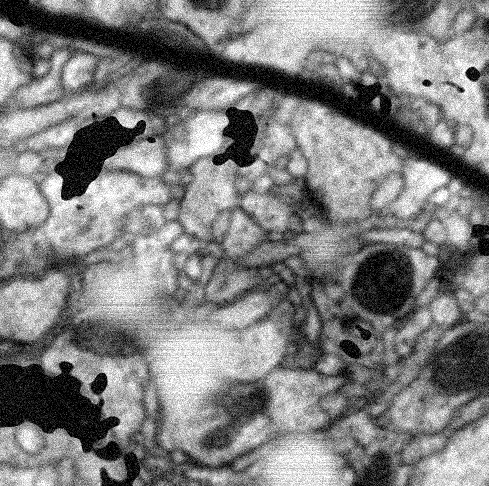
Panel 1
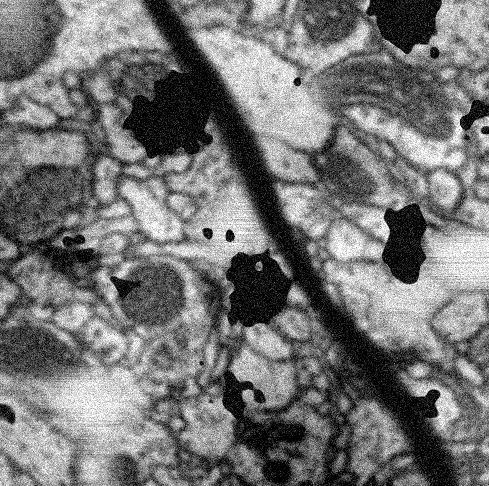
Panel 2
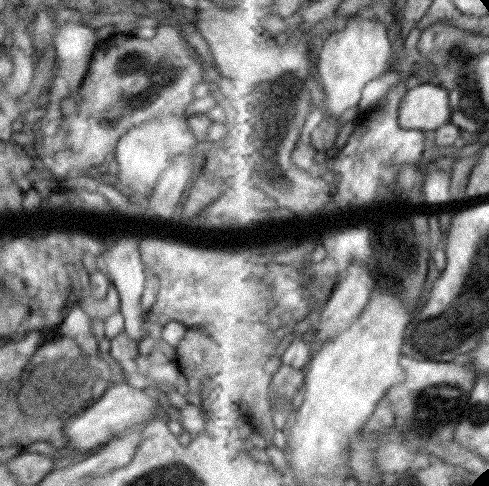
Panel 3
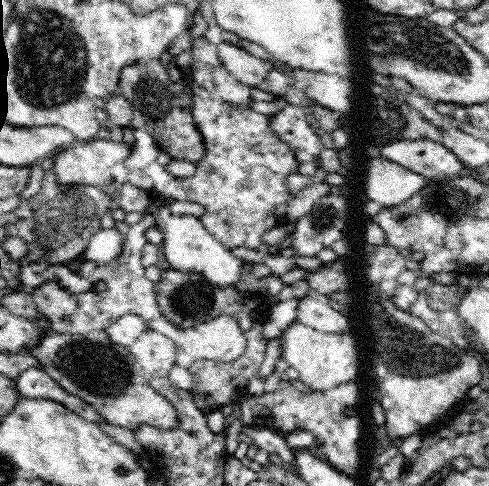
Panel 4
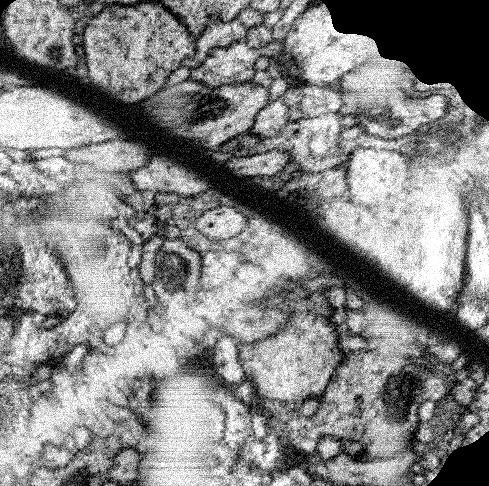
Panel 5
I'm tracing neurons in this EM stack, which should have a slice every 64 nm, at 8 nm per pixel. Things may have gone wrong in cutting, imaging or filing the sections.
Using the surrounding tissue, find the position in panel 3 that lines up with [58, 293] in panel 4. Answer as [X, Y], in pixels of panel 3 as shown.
[19, 315]

